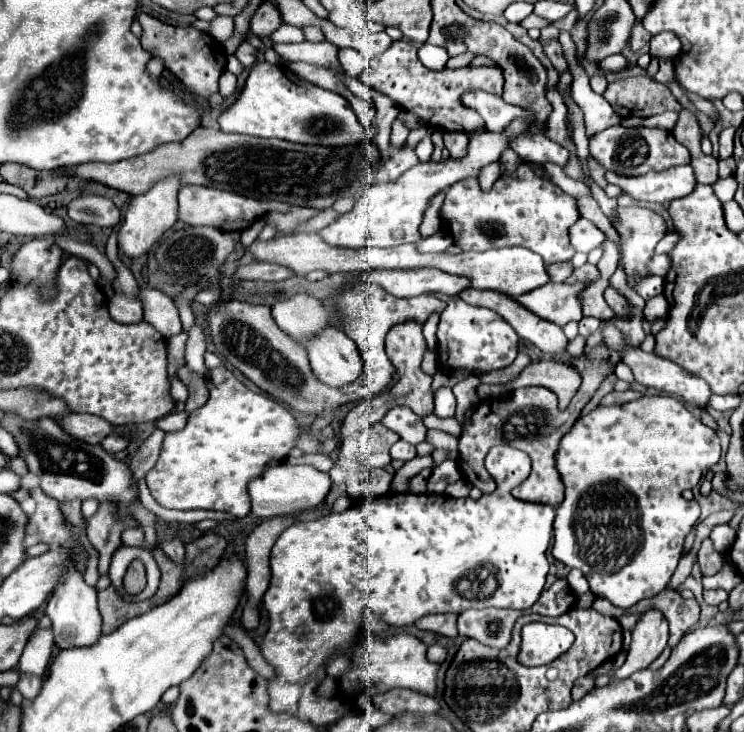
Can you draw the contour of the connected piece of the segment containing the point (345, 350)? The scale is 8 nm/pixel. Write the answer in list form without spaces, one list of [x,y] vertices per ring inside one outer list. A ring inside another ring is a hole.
[[[326,327],[322,333],[310,337],[304,347],[316,377],[326,385],[342,387],[356,381],[362,373],[356,343],[338,327]]]

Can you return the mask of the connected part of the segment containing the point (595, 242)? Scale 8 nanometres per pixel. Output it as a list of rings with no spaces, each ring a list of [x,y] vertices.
[[[580,217],[572,227],[570,227],[570,245],[574,247],[576,253],[590,253],[592,249],[600,247],[600,243],[606,239],[606,235],[588,219]]]

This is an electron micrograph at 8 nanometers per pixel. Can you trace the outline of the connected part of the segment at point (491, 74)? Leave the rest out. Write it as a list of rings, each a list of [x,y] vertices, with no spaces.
[[[394,41],[384,53],[370,59],[360,79],[372,85],[376,91],[388,95],[406,111],[418,115],[426,125],[432,125],[440,131],[460,131],[460,133],[484,129],[484,119],[478,115],[478,111],[466,107],[460,101],[460,97],[466,91],[474,91],[474,89],[502,95],[502,87],[504,87],[504,75],[498,65],[482,65],[482,67],[468,65],[460,69],[430,71],[420,63],[416,55],[416,45],[410,41]]]

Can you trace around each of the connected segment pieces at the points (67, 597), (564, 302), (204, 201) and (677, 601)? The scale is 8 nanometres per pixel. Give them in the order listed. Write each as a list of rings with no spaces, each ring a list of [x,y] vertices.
[[[70,571],[66,581],[62,581],[54,593],[48,599],[46,615],[52,621],[54,631],[54,643],[60,649],[72,649],[72,647],[90,647],[94,645],[102,635],[102,617],[96,605],[96,589],[86,585],[82,579],[82,573]]]
[[[590,281],[576,283],[546,283],[530,293],[514,297],[520,305],[536,313],[538,317],[564,327],[568,321],[582,319],[582,303],[578,295],[590,285]]]
[[[184,185],[178,191],[178,205],[180,205],[178,219],[184,221],[186,225],[212,225],[222,231],[244,231],[256,219],[264,217],[270,211],[280,211],[280,213],[290,211],[290,205],[282,205],[276,201],[256,201],[256,199],[248,199],[236,193],[224,193],[224,191],[202,187],[202,185]]]
[[[662,591],[654,599],[644,599],[636,607],[632,607],[630,613],[644,613],[650,607],[656,607],[668,619],[670,647],[678,645],[678,641],[692,629],[692,625],[698,621],[698,615],[700,615],[698,601],[695,598],[685,599],[676,591]]]

